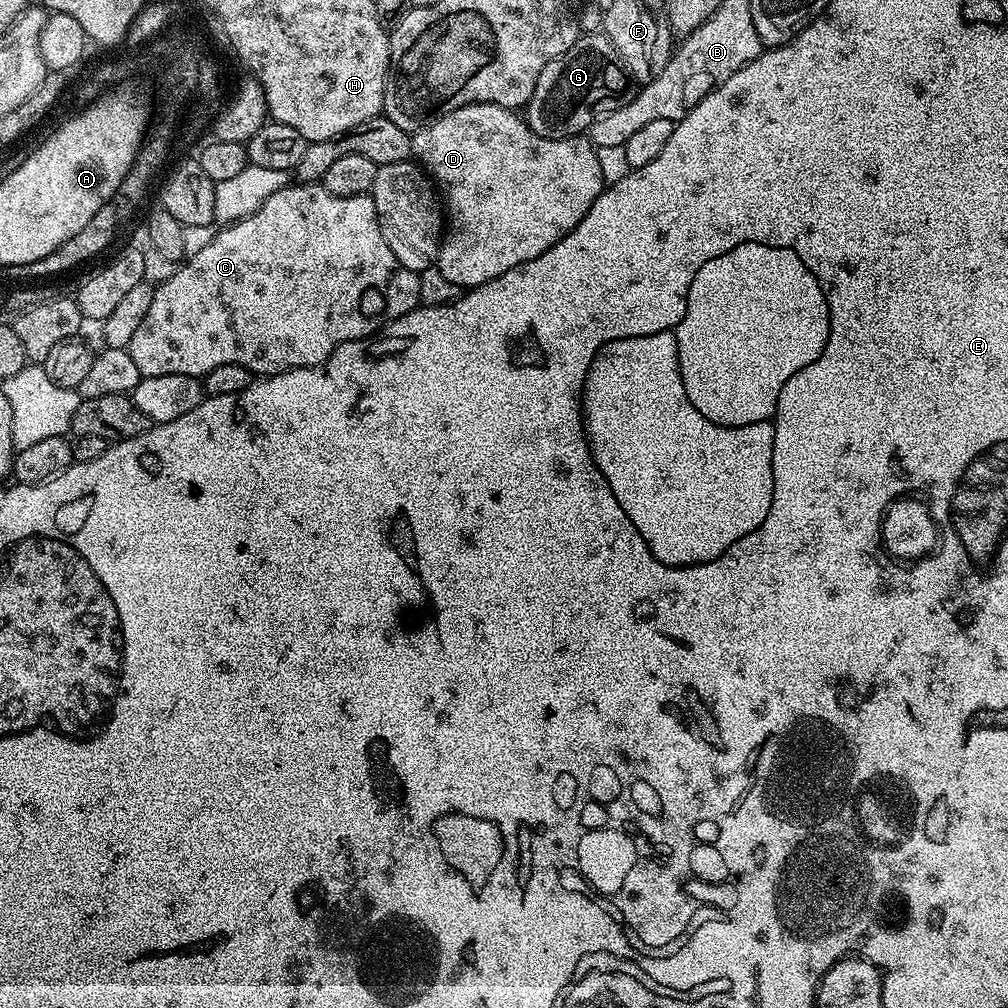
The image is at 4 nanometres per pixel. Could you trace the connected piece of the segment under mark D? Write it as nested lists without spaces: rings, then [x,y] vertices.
[[[467,104],[430,122],[426,127],[419,128],[417,132],[411,133],[412,156],[423,165],[427,175],[438,185],[439,195],[446,201],[446,231],[440,242],[440,257],[436,260],[435,267],[440,269],[448,281],[454,282],[462,290],[482,286],[486,282],[506,274],[506,270],[514,270],[514,266],[522,266],[526,262],[538,258],[538,254],[550,250],[550,246],[554,246],[562,237],[570,234],[570,230],[574,230],[574,226],[578,226],[578,222],[582,222],[582,218],[590,210],[590,206],[594,206],[594,202],[606,187],[602,178],[602,170],[598,170],[596,148],[591,140],[583,135],[557,140],[542,138],[538,134],[534,134],[534,130],[530,130],[521,117],[519,120],[516,116],[519,115],[513,109],[500,108],[496,104]]]

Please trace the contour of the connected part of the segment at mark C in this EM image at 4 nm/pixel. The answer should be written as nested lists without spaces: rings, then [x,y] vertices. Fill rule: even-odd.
[[[292,182],[288,187],[278,190],[278,194],[270,194],[266,202],[254,214],[250,214],[245,220],[237,220],[234,224],[221,227],[202,250],[191,253],[179,265],[180,268],[173,276],[165,278],[161,284],[155,285],[156,293],[154,302],[150,302],[150,311],[146,318],[142,318],[142,326],[130,338],[127,349],[130,358],[138,365],[141,377],[157,376],[158,374],[186,374],[203,378],[214,366],[226,366],[227,364],[241,364],[249,368],[254,374],[261,377],[273,376],[286,370],[295,368],[313,368],[318,366],[332,353],[342,342],[347,340],[362,340],[365,336],[373,335],[372,316],[364,309],[364,300],[368,300],[375,294],[378,299],[384,300],[385,317],[388,320],[396,320],[412,312],[420,304],[420,278],[417,273],[402,266],[398,258],[394,258],[394,250],[386,246],[386,238],[382,238],[382,230],[378,226],[378,210],[374,210],[374,202],[371,195],[363,196],[335,196],[326,190],[320,182]]]

